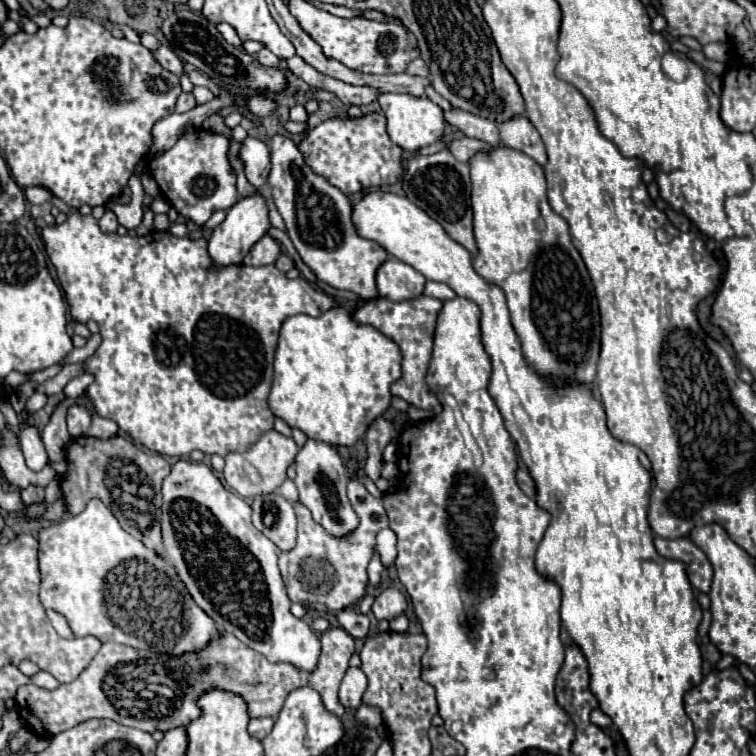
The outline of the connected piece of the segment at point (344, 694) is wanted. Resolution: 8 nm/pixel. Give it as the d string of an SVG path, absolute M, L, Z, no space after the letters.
M349 667L339 689L339 701L349 709L357 709L361 705L365 689L367 689L365 673L357 667Z

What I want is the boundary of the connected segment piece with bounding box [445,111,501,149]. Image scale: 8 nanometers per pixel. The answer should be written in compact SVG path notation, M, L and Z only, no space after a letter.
M467 111L445 113L445 119L449 123L453 123L457 129L461 129L467 137L487 141L495 149L501 147L499 135L497 135L497 125L493 121L489 121L485 117L479 117L479 115L473 115L473 113L467 113Z

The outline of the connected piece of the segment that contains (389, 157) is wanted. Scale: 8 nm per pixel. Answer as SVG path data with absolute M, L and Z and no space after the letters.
M369 113L359 119L335 117L319 123L315 129L307 131L307 137L301 141L307 149L307 165L345 195L393 185L403 173L403 149L389 139L385 123L383 113Z

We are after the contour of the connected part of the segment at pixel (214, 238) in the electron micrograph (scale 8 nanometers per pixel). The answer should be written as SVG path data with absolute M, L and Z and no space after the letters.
M263 195L255 197L245 197L239 199L229 211L225 221L213 229L213 235L209 239L209 257L217 265L231 265L231 263L241 263L243 257L249 253L249 249L267 233L269 229L269 217L267 217L267 205Z

